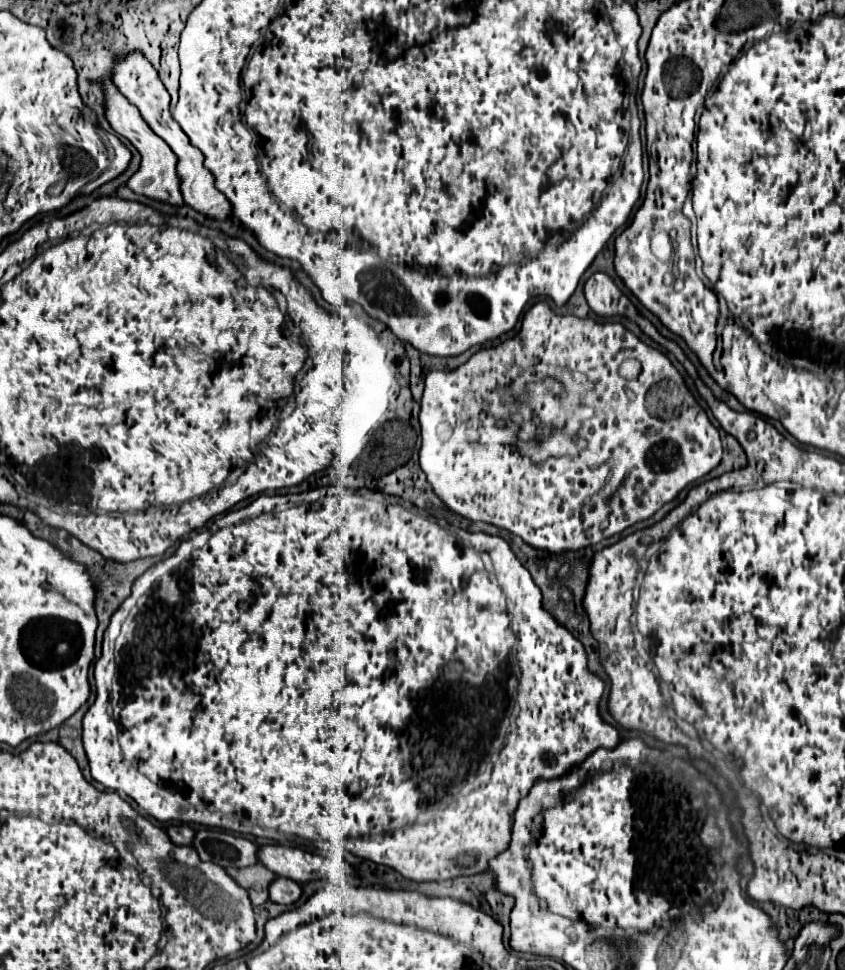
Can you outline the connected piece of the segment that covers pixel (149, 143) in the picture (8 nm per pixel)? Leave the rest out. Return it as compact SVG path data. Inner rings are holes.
M112 82L104 84L104 94L106 94L106 118L108 118L110 126L120 136L126 136L142 154L140 170L128 180L128 188L134 190L136 194L142 194L142 196L158 200L158 202L166 202L172 206L184 206L186 202L180 194L180 178L176 174L176 154L172 152L172 148L162 138L158 138L158 134L152 132L152 128L142 120L136 106L128 104L126 98L118 92L118 88Z

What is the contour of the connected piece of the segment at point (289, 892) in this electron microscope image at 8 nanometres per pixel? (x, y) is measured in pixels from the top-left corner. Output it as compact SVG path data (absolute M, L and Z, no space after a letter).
M278 878L278 882L274 880L270 884L270 900L276 904L294 904L298 902L298 898L302 896L302 888L300 884L288 880L288 878Z

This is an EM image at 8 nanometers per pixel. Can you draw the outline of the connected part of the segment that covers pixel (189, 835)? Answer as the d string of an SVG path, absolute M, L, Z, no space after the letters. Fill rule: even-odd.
M182 824L182 826L170 826L166 832L168 832L170 840L174 844L178 844L178 846L192 846L192 838L196 836L196 832L190 826L186 826L186 824Z

